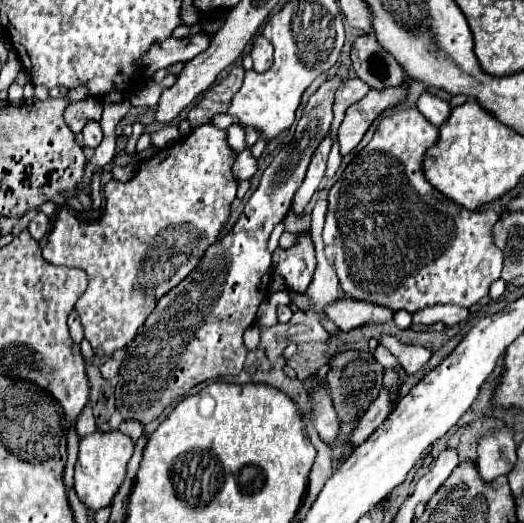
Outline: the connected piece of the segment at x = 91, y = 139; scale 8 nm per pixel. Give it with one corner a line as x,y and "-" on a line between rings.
88,121
86,127
84,127
84,131
82,131
82,137
84,137
84,145
86,147
96,149
100,145
100,141
102,141
102,129
100,129
100,125
96,121

